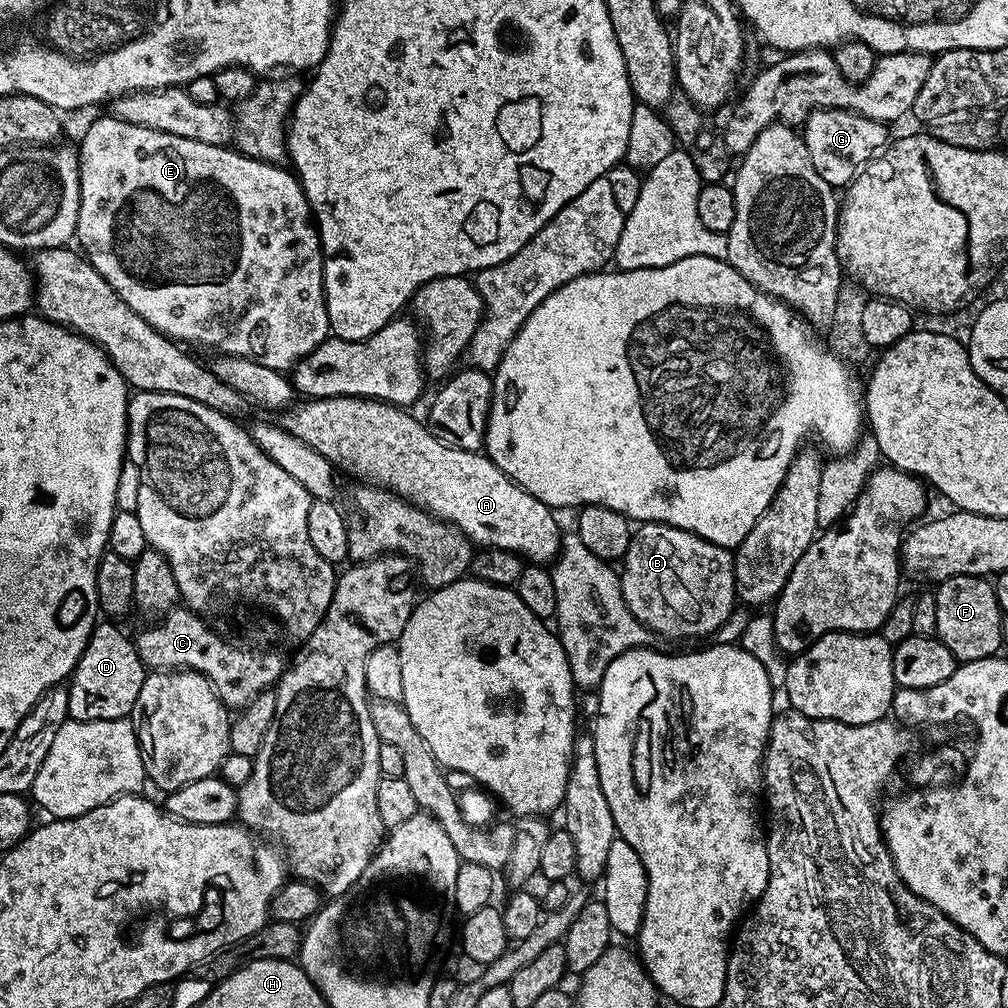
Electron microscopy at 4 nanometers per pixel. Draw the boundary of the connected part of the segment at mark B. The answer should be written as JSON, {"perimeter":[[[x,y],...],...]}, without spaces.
{"perimeter":[[[641,523],[633,531],[630,550],[619,573],[622,598],[657,637],[711,637],[737,607],[736,569],[729,549],[719,548],[669,524]]]}

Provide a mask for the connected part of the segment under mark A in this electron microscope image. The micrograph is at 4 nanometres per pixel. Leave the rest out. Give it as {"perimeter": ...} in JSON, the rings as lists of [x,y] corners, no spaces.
{"perimeter":[[[331,396],[330,398],[304,398],[299,402],[293,403],[291,406],[283,409],[282,418],[279,417],[278,423],[280,427],[286,429],[290,434],[294,434],[294,438],[298,438],[306,446],[310,446],[314,450],[318,450],[318,454],[322,454],[322,458],[326,458],[337,469],[349,472],[355,479],[360,482],[371,482],[373,485],[387,488],[393,496],[401,496],[402,499],[408,500],[412,504],[416,504],[424,512],[429,512],[431,516],[437,516],[440,520],[445,520],[448,524],[456,525],[456,528],[462,530],[462,534],[466,534],[473,545],[480,548],[501,548],[502,550],[510,550],[524,557],[525,561],[531,562],[536,566],[548,566],[555,561],[560,555],[560,546],[562,543],[562,531],[556,525],[553,509],[548,508],[542,502],[538,502],[538,498],[534,498],[534,494],[530,494],[526,490],[522,490],[522,486],[515,484],[511,478],[502,470],[498,470],[498,466],[483,451],[471,452],[470,450],[462,450],[461,448],[451,448],[449,444],[438,439],[427,427],[423,419],[415,420],[411,416],[411,411],[405,410],[403,407],[395,404],[387,404],[385,400],[369,400],[366,396]]]}

